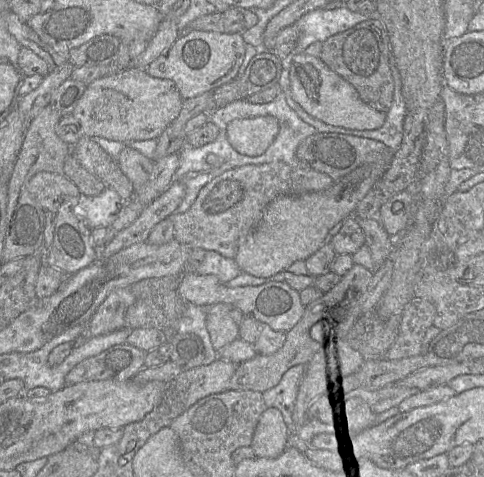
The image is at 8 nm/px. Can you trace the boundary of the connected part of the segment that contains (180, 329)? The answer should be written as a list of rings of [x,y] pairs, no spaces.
[[[187,302],[183,315],[177,321],[173,333],[191,333],[201,338],[205,348],[203,366],[213,363],[219,358],[206,327],[206,312],[204,307]]]

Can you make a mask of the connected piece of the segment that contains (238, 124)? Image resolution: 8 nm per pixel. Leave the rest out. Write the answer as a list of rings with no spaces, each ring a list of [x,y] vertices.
[[[273,116],[236,119],[227,127],[227,138],[240,154],[260,156],[267,151],[279,132],[279,122]]]

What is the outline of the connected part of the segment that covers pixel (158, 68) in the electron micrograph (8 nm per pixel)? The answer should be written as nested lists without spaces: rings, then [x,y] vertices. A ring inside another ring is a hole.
[[[185,30],[167,54],[150,63],[146,71],[153,77],[172,80],[184,100],[212,92],[234,80],[244,60],[246,42],[241,33]]]

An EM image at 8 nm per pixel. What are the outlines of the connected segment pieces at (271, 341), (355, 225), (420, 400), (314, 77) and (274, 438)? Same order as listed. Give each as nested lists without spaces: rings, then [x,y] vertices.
[[[245,316],[238,338],[252,344],[258,355],[272,355],[284,345],[286,332],[275,331],[266,323]]]
[[[351,216],[331,230],[328,242],[337,254],[353,255],[366,244],[366,239],[356,217]]]
[[[447,384],[421,391],[403,400],[397,407],[376,415],[375,425],[385,422],[388,416],[392,418],[400,413],[409,413],[416,408],[431,406],[454,395],[456,395],[455,391]]]
[[[305,52],[295,53],[290,67],[290,85],[295,101],[307,113],[322,122],[352,130],[376,130],[385,123],[386,113],[365,103],[355,88],[319,56]]]
[[[277,408],[266,409],[259,418],[251,447],[256,457],[277,458],[287,448],[288,428]]]

